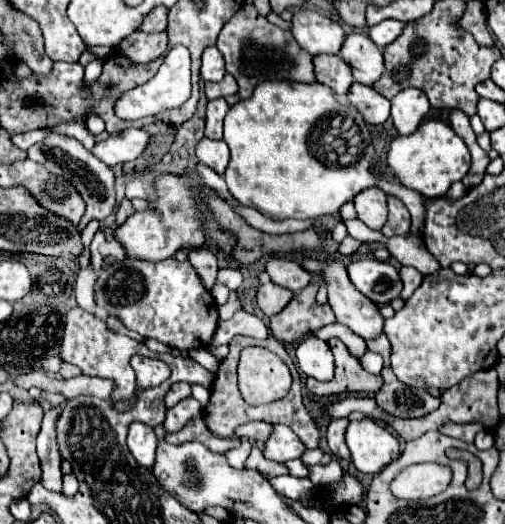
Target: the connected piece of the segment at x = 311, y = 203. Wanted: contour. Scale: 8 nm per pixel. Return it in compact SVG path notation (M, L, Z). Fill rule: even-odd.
M288 80L260 82L248 100L240 100L228 110L224 118L224 142L230 148L230 164L224 172L230 194L242 206L252 206L262 214L270 214L274 220L308 220L320 216L334 216L340 220L340 206L344 202L352 200L368 186L380 186L386 194L396 194L406 204L412 214L410 232L414 236L420 236L424 228L424 208L428 198L398 182L384 182L370 172L374 146L368 124L356 108L340 104L334 98L334 92L324 84L300 84ZM334 114L352 118L352 126L344 130L344 138L340 130L340 140L352 144L352 158L356 158L348 166L322 164L314 158L308 144L312 132Z

